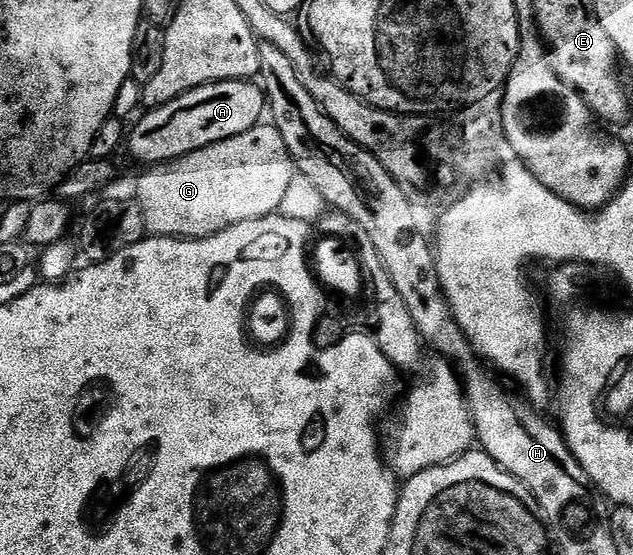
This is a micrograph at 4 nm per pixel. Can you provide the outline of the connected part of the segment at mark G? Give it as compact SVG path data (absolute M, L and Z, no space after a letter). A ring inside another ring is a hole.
M259 124L240 136L220 140L208 148L200 148L175 162L155 165L138 182L136 201L144 212L147 231L163 238L211 238L236 224L277 215L296 167L290 159L284 136L272 124Z

